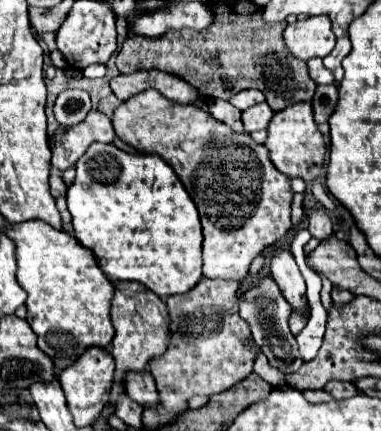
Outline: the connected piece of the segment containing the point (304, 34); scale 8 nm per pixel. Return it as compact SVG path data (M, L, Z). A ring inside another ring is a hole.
M307 17L287 25L283 31L283 43L287 51L301 61L329 55L329 51L335 47L329 17Z

